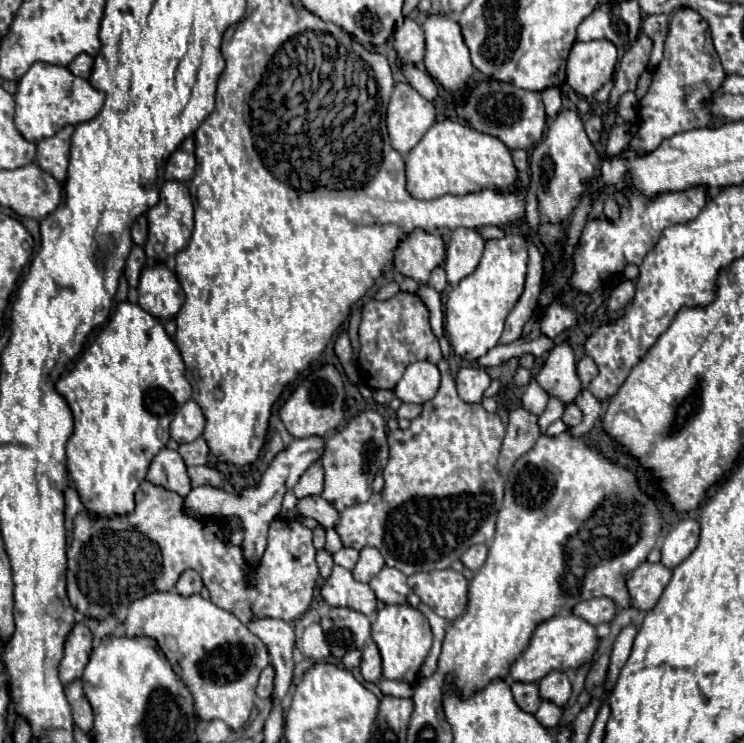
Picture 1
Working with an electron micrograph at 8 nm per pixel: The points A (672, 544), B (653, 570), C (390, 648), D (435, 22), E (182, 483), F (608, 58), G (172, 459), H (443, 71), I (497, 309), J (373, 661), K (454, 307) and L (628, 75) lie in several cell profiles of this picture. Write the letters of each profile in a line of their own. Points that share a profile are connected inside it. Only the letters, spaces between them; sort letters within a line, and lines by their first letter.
A
B
C
D H
E G
F
I K
J
L

